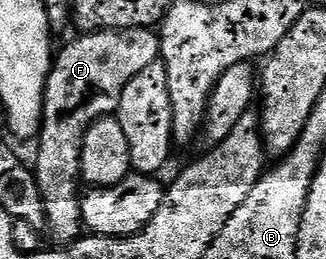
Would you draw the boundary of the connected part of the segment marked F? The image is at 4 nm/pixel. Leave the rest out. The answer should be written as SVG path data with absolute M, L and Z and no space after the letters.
M152 27L102 29L99 33L85 33L77 38L61 53L59 50L55 54L44 88L44 122L40 125L40 136L35 142L34 172L44 204L46 233L56 243L79 241L85 228L80 206L80 168L86 131L98 119L115 114L122 91L126 91L126 83L130 83L134 75L150 67L150 63L160 56L160 34Z

